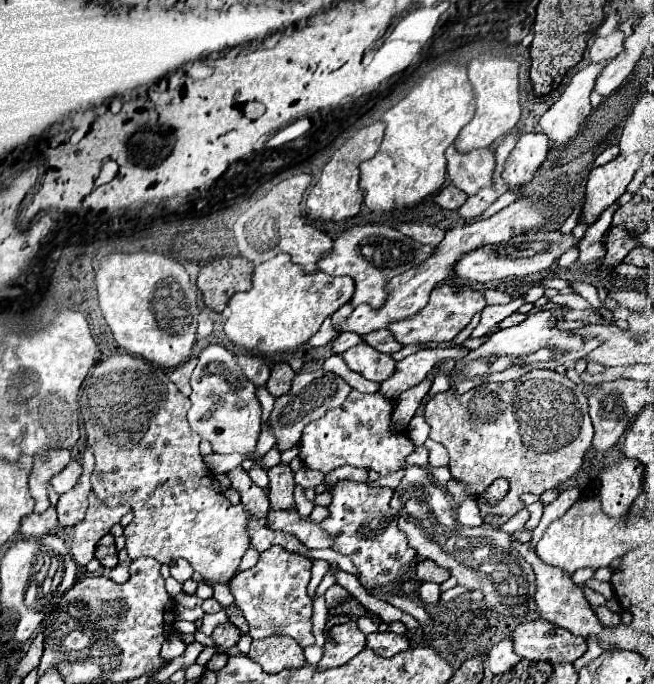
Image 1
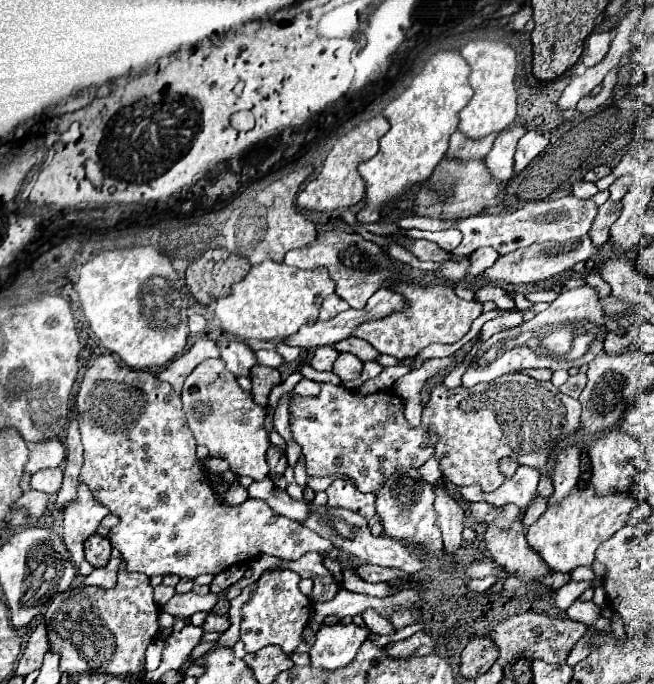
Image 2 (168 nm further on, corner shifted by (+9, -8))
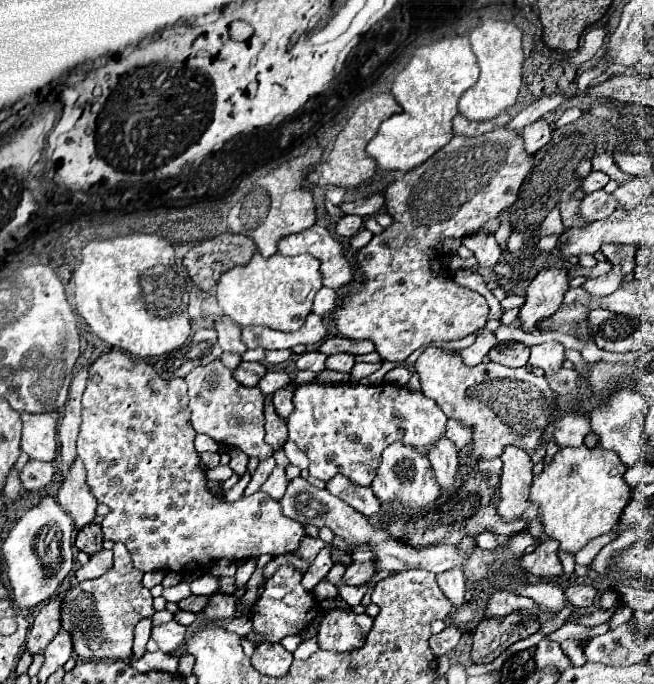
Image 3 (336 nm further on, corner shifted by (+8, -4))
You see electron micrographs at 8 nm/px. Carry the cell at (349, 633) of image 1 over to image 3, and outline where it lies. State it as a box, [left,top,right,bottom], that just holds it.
[319,610,373,652]

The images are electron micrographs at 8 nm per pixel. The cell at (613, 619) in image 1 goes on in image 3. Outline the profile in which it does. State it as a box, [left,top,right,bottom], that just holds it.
[565,584,597,608]

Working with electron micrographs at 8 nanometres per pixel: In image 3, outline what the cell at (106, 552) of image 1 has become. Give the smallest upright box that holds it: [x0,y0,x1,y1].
[75,522,103,556]

